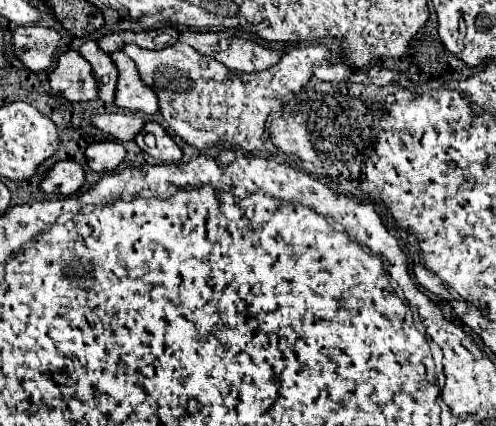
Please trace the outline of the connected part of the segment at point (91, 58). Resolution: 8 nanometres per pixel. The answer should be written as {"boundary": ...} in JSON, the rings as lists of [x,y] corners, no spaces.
{"boundary":[[[85,41],[79,47],[81,57],[93,65],[93,75],[97,77],[97,87],[99,87],[99,99],[105,103],[113,103],[115,99],[115,85],[117,85],[117,67],[113,67],[113,61],[109,59],[107,53],[103,53],[95,41]]]}

